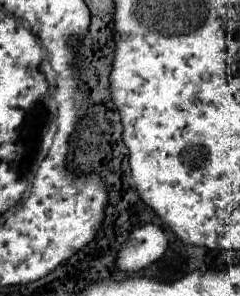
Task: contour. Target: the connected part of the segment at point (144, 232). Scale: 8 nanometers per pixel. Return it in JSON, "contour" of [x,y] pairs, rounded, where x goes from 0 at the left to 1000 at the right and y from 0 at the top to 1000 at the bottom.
{"contour":[[[604,757],[563,770],[513,818],[488,872],[488,899],[513,919],[571,919],[663,878],[696,845],[704,804],[654,757]]]}

